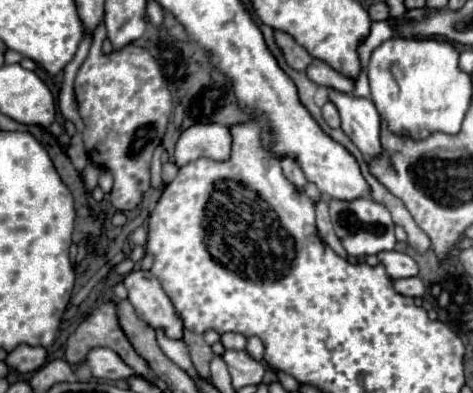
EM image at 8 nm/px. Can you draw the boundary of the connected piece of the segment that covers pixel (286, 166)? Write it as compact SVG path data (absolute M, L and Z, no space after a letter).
M290 158L280 160L280 164L282 164L282 170L284 170L284 176L286 176L298 190L304 190L304 186L306 186L306 178L304 178L302 170L300 170Z

